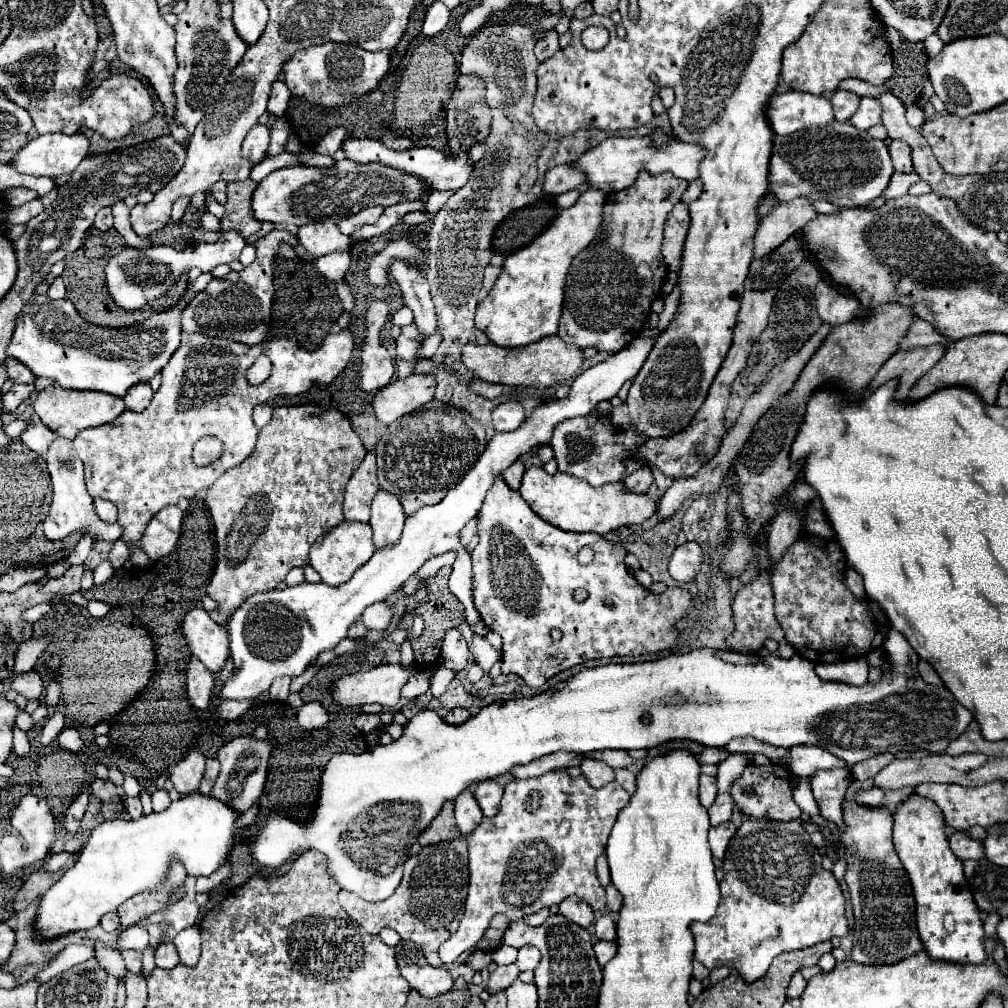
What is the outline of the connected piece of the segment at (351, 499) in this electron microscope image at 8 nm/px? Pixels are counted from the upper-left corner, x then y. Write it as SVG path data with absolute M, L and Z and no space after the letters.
M365 455L363 463L353 471L343 501L343 515L349 521L369 521L369 507L379 491L379 481L375 475L375 455Z

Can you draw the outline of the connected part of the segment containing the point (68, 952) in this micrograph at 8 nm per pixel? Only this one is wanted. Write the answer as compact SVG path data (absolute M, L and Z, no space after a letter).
M67 945L47 967L43 967L37 975L35 975L35 981L37 983L47 983L49 979L53 979L55 975L63 973L65 969L77 965L79 961L87 961L93 957L93 949L87 947L87 945Z

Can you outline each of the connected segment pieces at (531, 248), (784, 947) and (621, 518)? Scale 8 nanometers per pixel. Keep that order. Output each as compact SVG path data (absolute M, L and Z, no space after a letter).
M585 189L577 203L563 209L543 235L507 257L503 273L475 313L475 327L481 329L491 343L499 347L523 347L557 333L567 269L571 259L601 233L603 203L603 191Z
M747 819L727 847L723 871L725 877L719 883L721 903L717 915L707 923L689 925L695 937L695 959L709 971L715 967L729 967L739 971L745 983L755 983L767 973L777 955L805 949L815 943L829 941L831 937L845 937L849 933L843 891L833 873L821 867L821 855L799 821L775 823L765 819Z
M535 465L525 471L519 493L541 519L563 531L575 531L575 533L593 531L599 535L607 535L609 531L615 531L623 525L635 525L647 521L657 509L657 503L649 495L625 491L625 485L621 481L593 487L587 481L567 473L557 471L555 475L549 475L543 467Z

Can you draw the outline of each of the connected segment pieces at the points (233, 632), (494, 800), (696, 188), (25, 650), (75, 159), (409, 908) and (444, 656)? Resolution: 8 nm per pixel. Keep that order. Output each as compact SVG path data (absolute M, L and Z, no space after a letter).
M637 337L623 351L611 355L603 363L583 371L571 385L571 391L565 399L553 399L541 403L533 409L531 415L511 433L495 433L487 443L483 455L475 461L475 465L467 471L467 475L459 481L457 487L449 489L445 499L437 505L421 507L413 515L407 517L401 541L395 547L385 547L383 551L375 551L375 555L359 567L353 577L339 587L331 587L327 583L301 583L297 587L285 589L269 589L253 593L233 615L229 621L229 641L231 641L231 657L233 657L233 673L219 689L217 699L255 699L263 691L269 689L273 679L281 675L297 677L301 675L311 661L317 659L319 653L333 649L341 639L347 637L347 629L355 623L361 613L375 601L385 601L391 593L397 593L401 585L433 555L441 555L447 551L459 549L459 531L467 521L475 519L481 503L485 499L487 489L493 481L503 475L503 471L513 465L519 457L529 453L537 445L545 445L551 441L553 429L577 415L591 413L599 401L611 399L617 395L621 385L633 379L641 365L645 363L655 339Z
M487 779L475 787L475 799L485 817L493 817L499 811L503 787L495 779Z
M695 179L695 181L689 181L689 187L687 187L687 191L683 193L681 201L689 205L689 203L691 203L691 201L695 201L699 195L701 195L701 181L699 181L699 179Z
M39 637L39 639L29 639L19 643L17 655L15 655L15 665L13 665L13 673L27 673L35 667L39 655L47 649L49 645L49 637Z
M51 133L27 143L11 161L19 173L27 175L69 175L89 153L89 139L83 133Z
M457 837L451 841L423 847L417 855L409 857L403 867L405 867L403 879L397 891L389 899L379 901L379 903L369 903L349 891L341 891L339 893L341 907L349 913L349 917L353 917L369 933L379 933L383 927L389 927L389 929L395 929L401 935L401 939L417 943L433 967L453 969L465 963L465 955L461 955L455 963L445 965L439 959L437 949L443 941L447 941L457 931L457 923L461 921L463 911L465 911L467 881L469 881L467 839Z
M449 629L443 639L443 649L441 649L441 665L459 673L467 667L469 663L469 645L465 637L457 629Z

